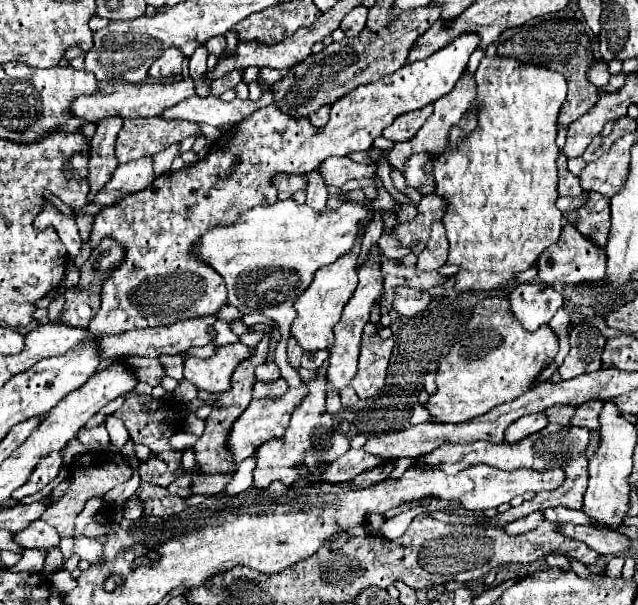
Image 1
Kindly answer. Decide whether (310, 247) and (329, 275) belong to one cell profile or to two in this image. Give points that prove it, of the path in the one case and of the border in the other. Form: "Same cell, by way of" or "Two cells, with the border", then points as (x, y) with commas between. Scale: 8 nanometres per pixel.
Two cells, with the border (290, 337), (290, 327), (296, 318), (295, 300), (311, 285), (317, 270), (323, 266), (333, 264), (339, 258), (350, 254), (354, 247), (359, 244)

